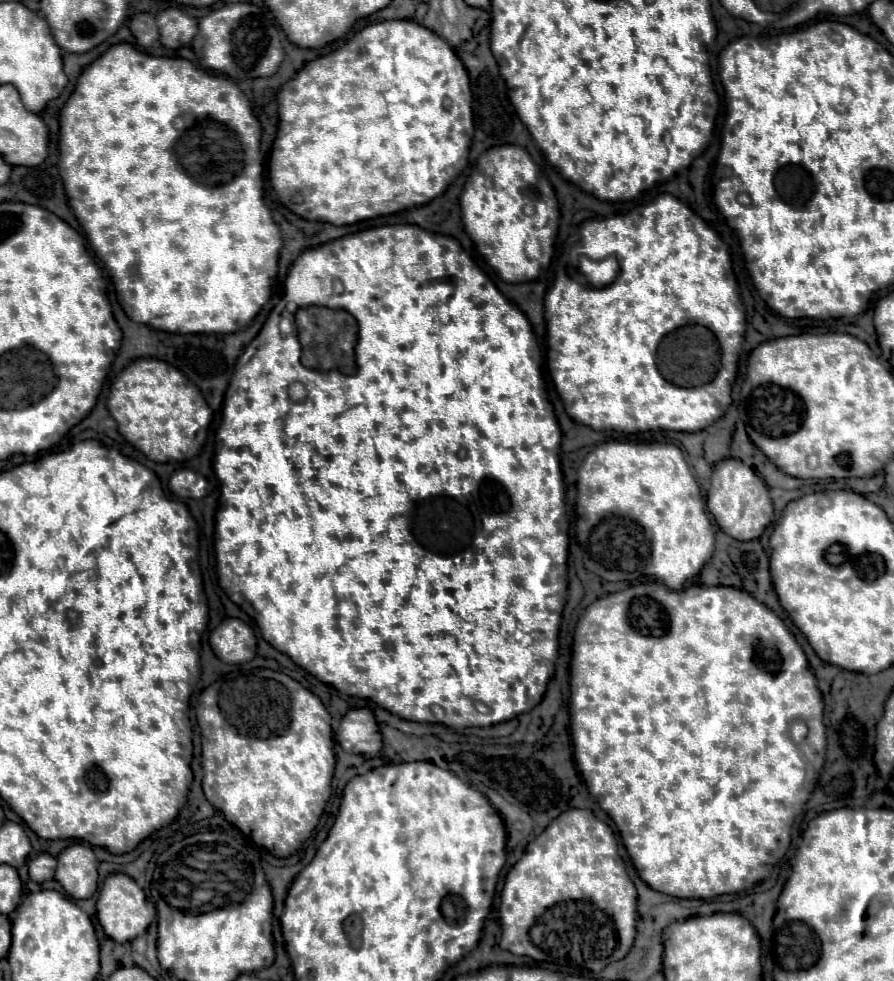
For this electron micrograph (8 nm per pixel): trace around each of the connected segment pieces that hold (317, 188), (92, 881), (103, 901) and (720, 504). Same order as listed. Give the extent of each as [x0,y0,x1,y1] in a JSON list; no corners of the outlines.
[[268,20,474,226],[56,844,98,898],[96,874,156,942],[706,458,774,540]]

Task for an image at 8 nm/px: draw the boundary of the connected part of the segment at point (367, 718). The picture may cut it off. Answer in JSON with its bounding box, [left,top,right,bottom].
[338,708,382,756]

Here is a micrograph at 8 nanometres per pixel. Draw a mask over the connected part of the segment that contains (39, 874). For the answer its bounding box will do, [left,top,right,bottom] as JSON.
[28,854,56,882]

